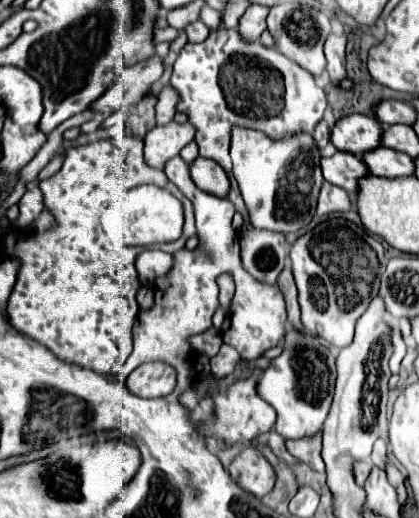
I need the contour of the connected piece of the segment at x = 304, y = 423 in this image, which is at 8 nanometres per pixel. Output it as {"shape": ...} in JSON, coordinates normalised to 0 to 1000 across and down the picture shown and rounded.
{"shape":[[[692,633],[687,649],[673,660],[678,680],[649,695],[644,710],[625,714],[625,730],[616,734],[616,761],[625,761],[625,768],[659,792],[663,811],[659,811],[659,834],[678,846],[735,846],[749,842],[768,830],[768,819],[783,803],[788,792],[788,776],[797,764],[797,737],[802,737],[802,683],[783,672],[773,672],[749,649],[726,645],[726,641],[706,641],[702,633]]]}

